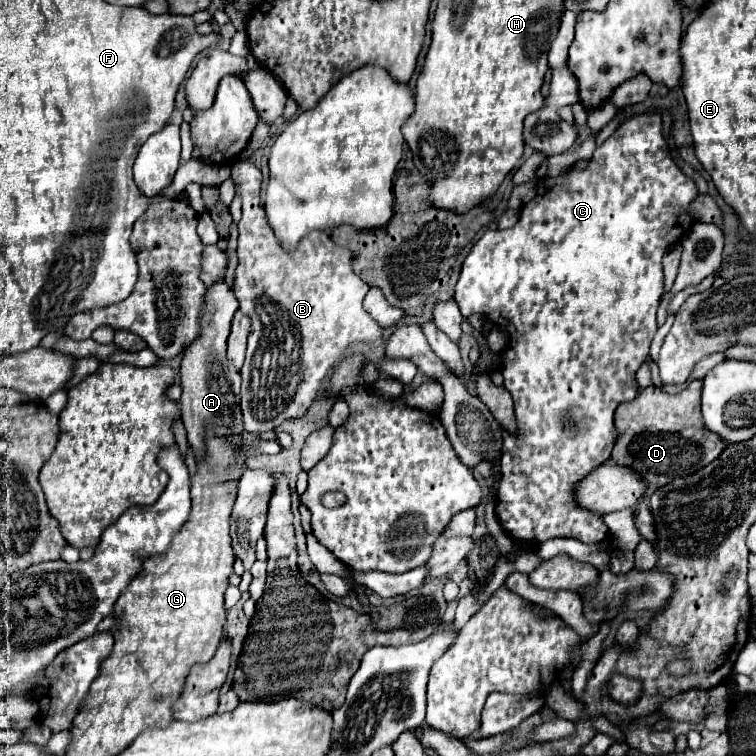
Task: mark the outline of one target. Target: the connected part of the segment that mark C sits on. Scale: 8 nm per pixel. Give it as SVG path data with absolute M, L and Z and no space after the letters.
M658 113L648 115L636 115L628 121L624 121L612 137L608 137L602 145L596 147L592 159L588 161L586 169L570 167L564 175L558 177L544 177L536 185L536 195L530 199L520 213L520 219L514 227L506 231L486 231L482 239L472 247L468 257L464 259L460 279L454 289L454 301L460 307L460 313L464 319L470 315L482 315L490 323L504 329L510 337L510 351L504 351L502 355L502 375L504 375L504 387L510 391L514 399L516 409L516 421L520 435L510 437L504 431L504 445L502 445L502 463L500 473L502 481L498 487L498 503L496 503L496 515L502 523L502 527L516 539L524 539L530 543L542 543L552 537L574 537L584 543L598 543L608 541L608 527L602 521L602 515L588 513L580 509L574 499L574 485L588 475L594 467L604 463L610 457L612 445L616 441L616 429L614 429L614 409L622 401L630 401L638 393L638 383L634 379L634 373L644 363L650 341L658 329L656 323L656 311L664 293L664 271L662 271L662 257L664 253L684 235L684 231L692 225L694 215L690 213L690 203L696 199L698 189L694 181L690 181L678 165L670 157L670 149L666 145L666 139L662 135L662 117Z

